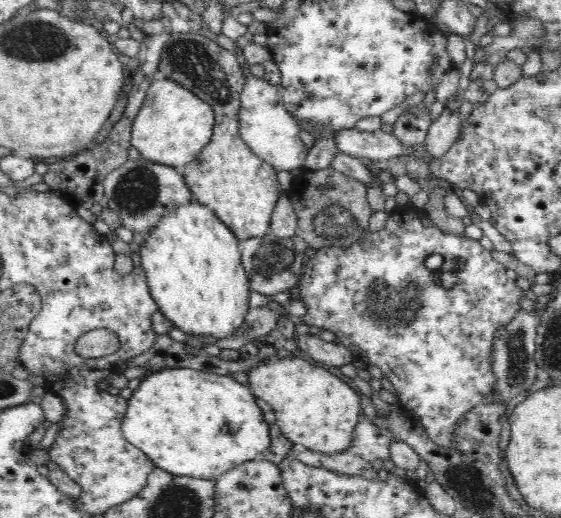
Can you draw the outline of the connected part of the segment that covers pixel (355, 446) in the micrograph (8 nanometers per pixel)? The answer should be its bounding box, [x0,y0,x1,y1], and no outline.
[288,420,394,481]

